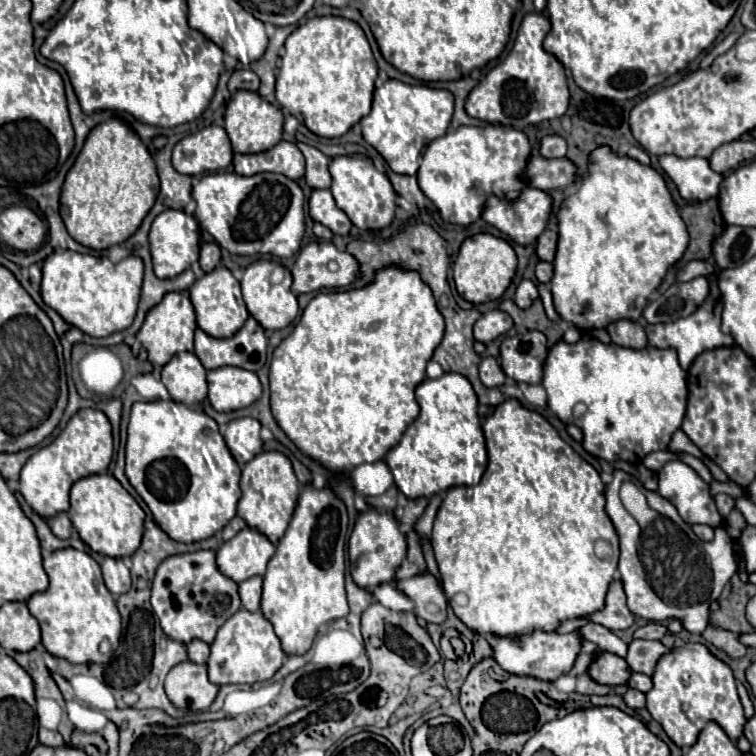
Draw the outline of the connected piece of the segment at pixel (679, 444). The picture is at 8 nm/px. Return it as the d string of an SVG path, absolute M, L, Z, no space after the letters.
M677 430L677 432L673 434L667 450L669 450L669 452L675 452L675 454L681 454L681 452L683 452L683 454L691 454L691 456L695 456L695 458L703 458L701 450L699 450L681 430Z

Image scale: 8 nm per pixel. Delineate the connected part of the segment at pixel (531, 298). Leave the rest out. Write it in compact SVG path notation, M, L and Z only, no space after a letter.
M521 280L515 290L515 304L519 308L529 308L539 298L537 286L531 280Z

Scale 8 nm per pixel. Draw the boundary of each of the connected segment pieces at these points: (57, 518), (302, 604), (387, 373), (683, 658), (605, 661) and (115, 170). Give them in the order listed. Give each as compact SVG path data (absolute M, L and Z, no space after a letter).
M65 512L51 516L47 522L49 522L49 528L53 530L53 534L57 534L57 538L69 538L71 536L71 520Z
M303 484L287 532L267 564L261 598L261 610L275 626L281 648L289 656L305 654L321 624L349 614L345 598L347 524L347 508L333 490L317 490L313 484Z
M383 266L381 270L377 270L375 280L363 288L351 288L351 290L339 290L339 292L335 292L335 290L319 292L303 310L301 320L293 328L293 332L273 352L271 372L269 372L273 416L277 418L283 432L299 446L299 450L303 454L319 460L329 470L347 470L347 468L355 468L365 462L381 460L389 452L389 448L393 448L401 440L407 426L419 414L419 404L415 400L415 388L425 378L425 366L431 360L433 350L439 346L443 334L445 334L445 320L441 318L441 312L437 310L433 292L429 290L429 286L425 286L425 282L421 282L421 274L417 274L417 270L405 270L403 266Z
M687 642L659 658L653 672L653 688L647 692L647 710L679 748L693 746L707 720L715 720L731 740L743 734L745 724L733 670L699 642Z
M599 650L597 658L589 664L587 674L597 684L617 686L617 684L625 684L629 680L631 670L629 670L629 664L625 662L625 658L613 654L613 652L607 652L607 650Z
M117 118L97 124L73 166L69 168L61 190L61 218L71 238L93 250L125 242L143 222L159 194L155 162L133 128Z

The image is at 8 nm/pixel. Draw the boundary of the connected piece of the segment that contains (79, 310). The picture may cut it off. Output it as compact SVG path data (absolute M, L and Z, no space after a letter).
M55 250L43 262L41 296L47 306L57 310L65 322L81 328L85 334L103 338L131 326L144 276L144 263L137 256L111 262L107 256Z

